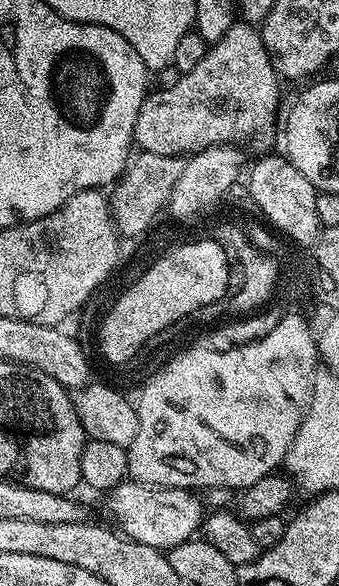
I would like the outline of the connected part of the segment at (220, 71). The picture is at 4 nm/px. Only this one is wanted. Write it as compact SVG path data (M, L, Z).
M235 21L220 40L208 46L201 61L189 73L180 74L176 79L176 83L169 84L164 91L152 90L144 99L135 126L139 151L187 157L222 143L238 144L238 139L248 139L255 147L267 147L274 135L276 138L275 114L279 111L281 79L271 64L271 54L263 43L262 34L252 24Z

